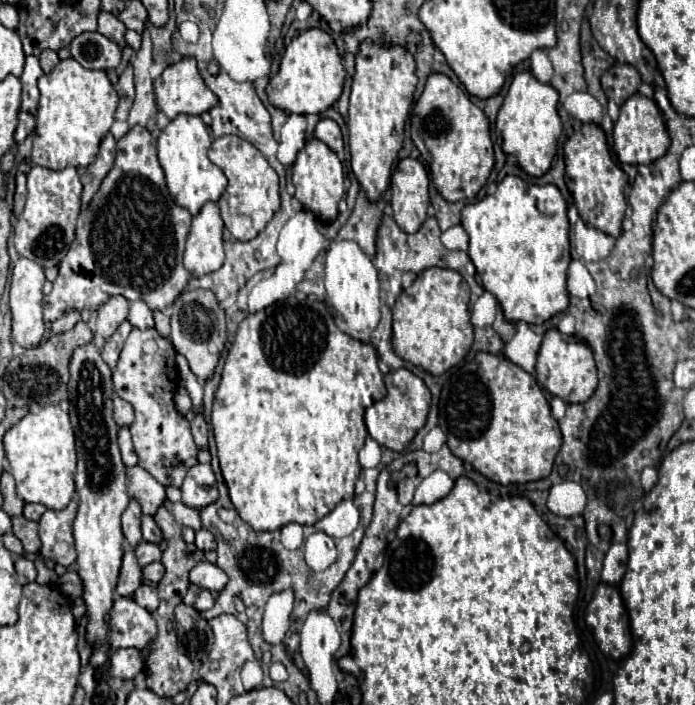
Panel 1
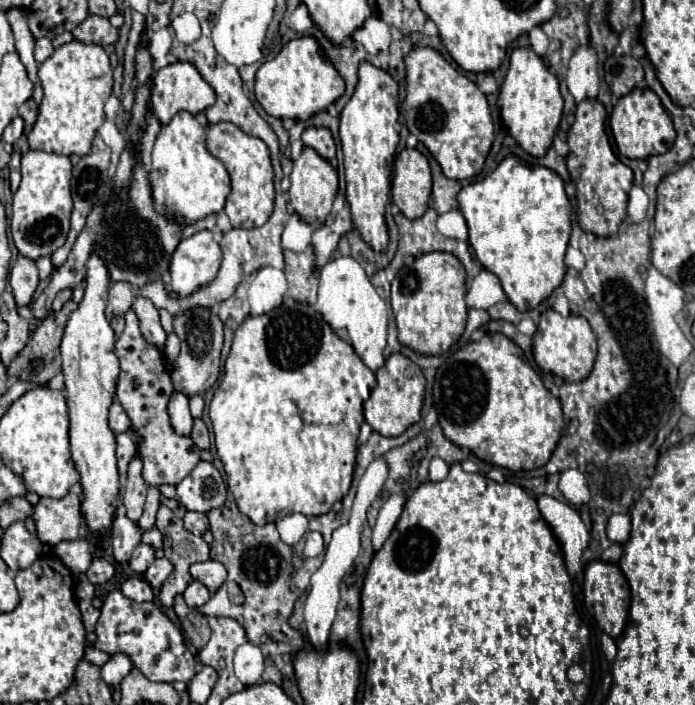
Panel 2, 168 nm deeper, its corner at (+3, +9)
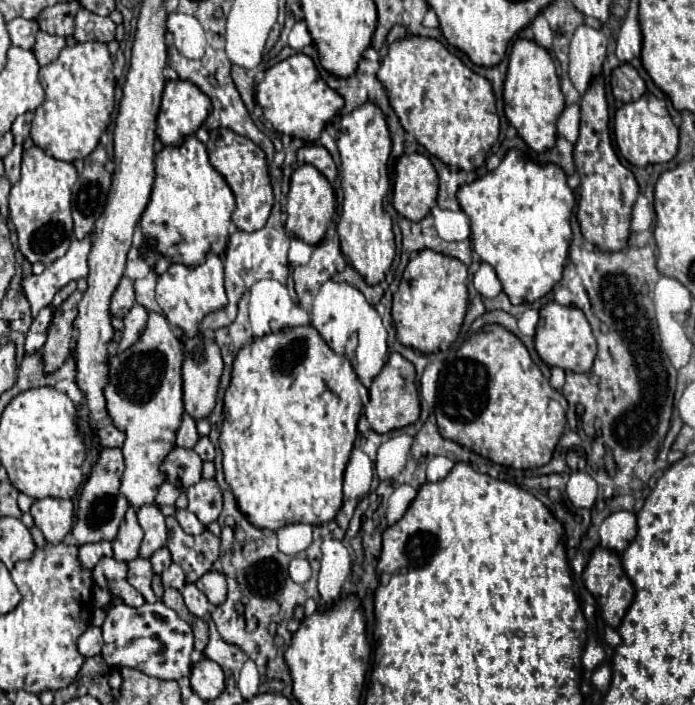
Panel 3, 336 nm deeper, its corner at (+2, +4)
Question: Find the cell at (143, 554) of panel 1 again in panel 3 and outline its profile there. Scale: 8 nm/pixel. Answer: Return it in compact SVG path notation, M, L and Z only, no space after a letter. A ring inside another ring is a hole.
M134 558L128 562L128 582L146 598L146 602L154 602L156 596L150 590L150 582L152 582L152 564L148 558Z

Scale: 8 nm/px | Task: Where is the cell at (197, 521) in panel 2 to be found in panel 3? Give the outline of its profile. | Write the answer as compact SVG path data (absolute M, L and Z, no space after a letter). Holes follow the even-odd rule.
M178 510L176 512L176 520L180 522L180 526L182 526L182 530L186 534L196 536L196 534L202 534L206 530L206 526L192 512L188 512L188 510Z

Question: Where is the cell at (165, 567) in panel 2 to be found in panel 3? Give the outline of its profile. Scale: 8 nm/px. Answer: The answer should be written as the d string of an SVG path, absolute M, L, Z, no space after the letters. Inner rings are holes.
M170 564L160 576L162 576L164 588L176 588L176 590L180 590L186 584L184 582L184 572L182 572L182 568L178 564Z

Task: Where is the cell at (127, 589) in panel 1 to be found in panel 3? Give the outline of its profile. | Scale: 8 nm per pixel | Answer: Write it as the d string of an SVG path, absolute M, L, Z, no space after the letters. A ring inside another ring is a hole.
M130 508L120 524L118 536L112 540L112 548L114 548L114 558L118 562L130 562L138 556L140 552L140 542L144 538L144 532L140 530L138 518L136 518L136 510Z

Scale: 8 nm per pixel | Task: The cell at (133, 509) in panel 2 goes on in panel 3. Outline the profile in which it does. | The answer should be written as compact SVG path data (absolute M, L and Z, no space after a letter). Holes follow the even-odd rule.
M158 312L148 314L146 330L142 332L140 342L130 346L118 358L110 358L110 382L104 390L104 396L112 422L126 434L126 442L122 446L126 470L120 492L136 510L152 504L158 486L166 480L158 468L174 446L176 430L184 414L180 366L180 340L172 334L168 320Z

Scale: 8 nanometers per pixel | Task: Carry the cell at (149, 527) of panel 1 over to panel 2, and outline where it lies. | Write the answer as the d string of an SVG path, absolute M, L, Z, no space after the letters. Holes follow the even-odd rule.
M157 527L151 529L151 533L143 533L143 531L141 531L141 535L143 535L143 543L151 545L153 549L161 549L161 547L163 547L163 537L161 537L161 533L159 533Z

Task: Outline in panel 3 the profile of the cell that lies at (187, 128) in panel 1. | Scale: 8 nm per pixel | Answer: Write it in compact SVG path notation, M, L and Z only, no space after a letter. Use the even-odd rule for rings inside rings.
M186 136L178 146L164 146L156 154L156 178L152 186L152 194L148 206L142 214L142 232L148 238L156 240L156 250L164 256L170 256L172 262L182 262L188 266L196 266L204 262L208 252L218 254L226 248L228 232L230 232L230 216L234 212L234 194L226 184L224 176L210 164L206 146L196 136Z

